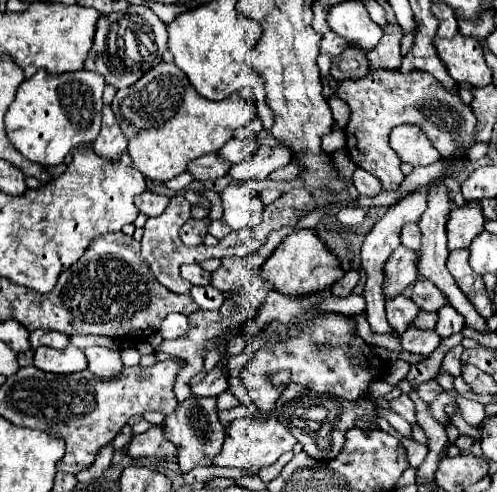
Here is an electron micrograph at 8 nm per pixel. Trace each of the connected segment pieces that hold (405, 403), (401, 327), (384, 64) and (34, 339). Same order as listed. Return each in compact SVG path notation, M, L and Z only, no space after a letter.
M396 398L396 400L392 400L392 410L396 414L404 416L410 424L416 422L416 418L414 418L414 402L410 398Z
M404 294L386 298L386 316L398 334L402 334L408 328L408 324L418 316L418 312L420 308L416 306L416 302L412 302L412 298Z
M403 33L384 34L382 40L378 42L376 50L368 52L368 64L370 72L376 70L398 70L402 64L402 54L400 54L400 40Z
M36 330L30 334L30 346L36 350L38 346L50 346L50 348L64 348L68 346L68 336L52 330Z

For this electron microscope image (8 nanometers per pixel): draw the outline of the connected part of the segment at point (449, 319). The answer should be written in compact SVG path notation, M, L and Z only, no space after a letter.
M444 306L438 310L438 322L436 322L436 332L440 338L448 338L454 332L460 332L464 328L464 316L456 312L452 306Z

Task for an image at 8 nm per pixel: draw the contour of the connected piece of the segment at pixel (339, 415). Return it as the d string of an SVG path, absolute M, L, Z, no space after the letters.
M290 384L284 394L280 396L280 402L276 402L276 408L268 414L276 414L280 418L280 422L284 422L284 426L288 426L288 430L292 430L294 438L304 446L304 450L318 460L332 460L336 458L336 454L340 454L342 446L344 446L344 434L354 428L356 420L366 420L370 424L376 424L376 410L374 410L374 402L370 400L342 400L338 396L330 396L330 394L316 394L312 390L304 390L298 384Z

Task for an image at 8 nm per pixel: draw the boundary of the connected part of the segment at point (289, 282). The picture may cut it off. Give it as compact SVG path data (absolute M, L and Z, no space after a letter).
M294 230L262 266L262 278L274 284L284 294L312 294L312 290L328 290L336 280L344 276L340 260L326 248L314 230Z

